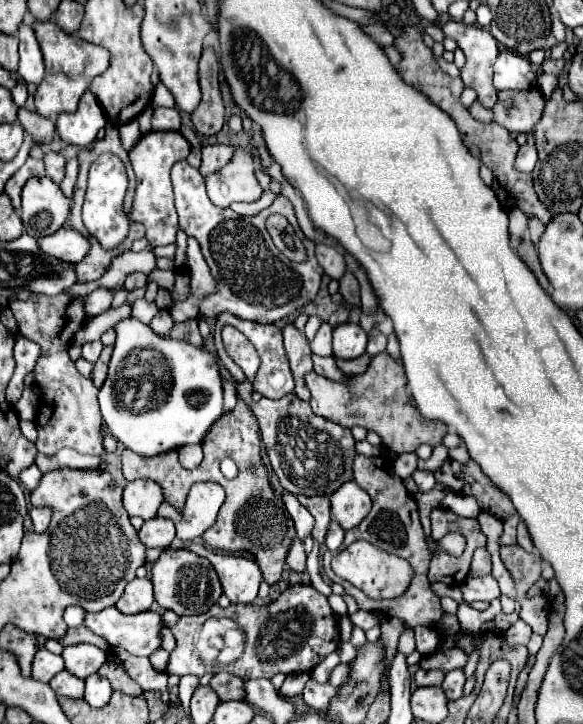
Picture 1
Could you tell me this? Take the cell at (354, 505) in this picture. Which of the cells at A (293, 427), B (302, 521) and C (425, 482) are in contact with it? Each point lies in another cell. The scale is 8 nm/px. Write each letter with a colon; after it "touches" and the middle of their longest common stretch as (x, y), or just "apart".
A: touches (340, 486)
B: apart
C: apart

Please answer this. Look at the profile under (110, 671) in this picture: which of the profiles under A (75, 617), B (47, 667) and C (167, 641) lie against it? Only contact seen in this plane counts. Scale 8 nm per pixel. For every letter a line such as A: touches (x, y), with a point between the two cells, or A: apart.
A: apart
B: apart
C: apart

